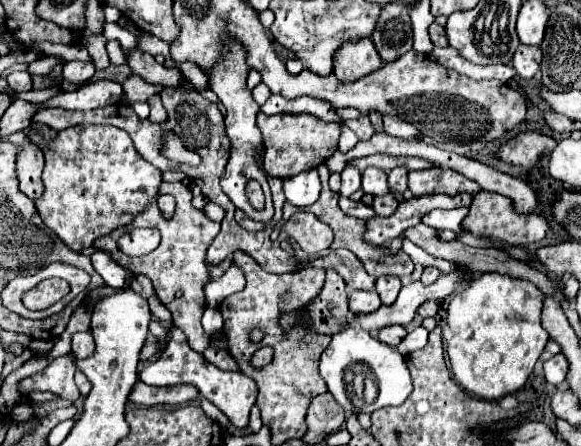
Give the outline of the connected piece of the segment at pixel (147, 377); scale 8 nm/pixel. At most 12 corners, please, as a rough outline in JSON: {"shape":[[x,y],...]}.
{"shape":[[181,329],[139,373],[147,385],[193,385],[247,427],[257,385],[193,351]]}

